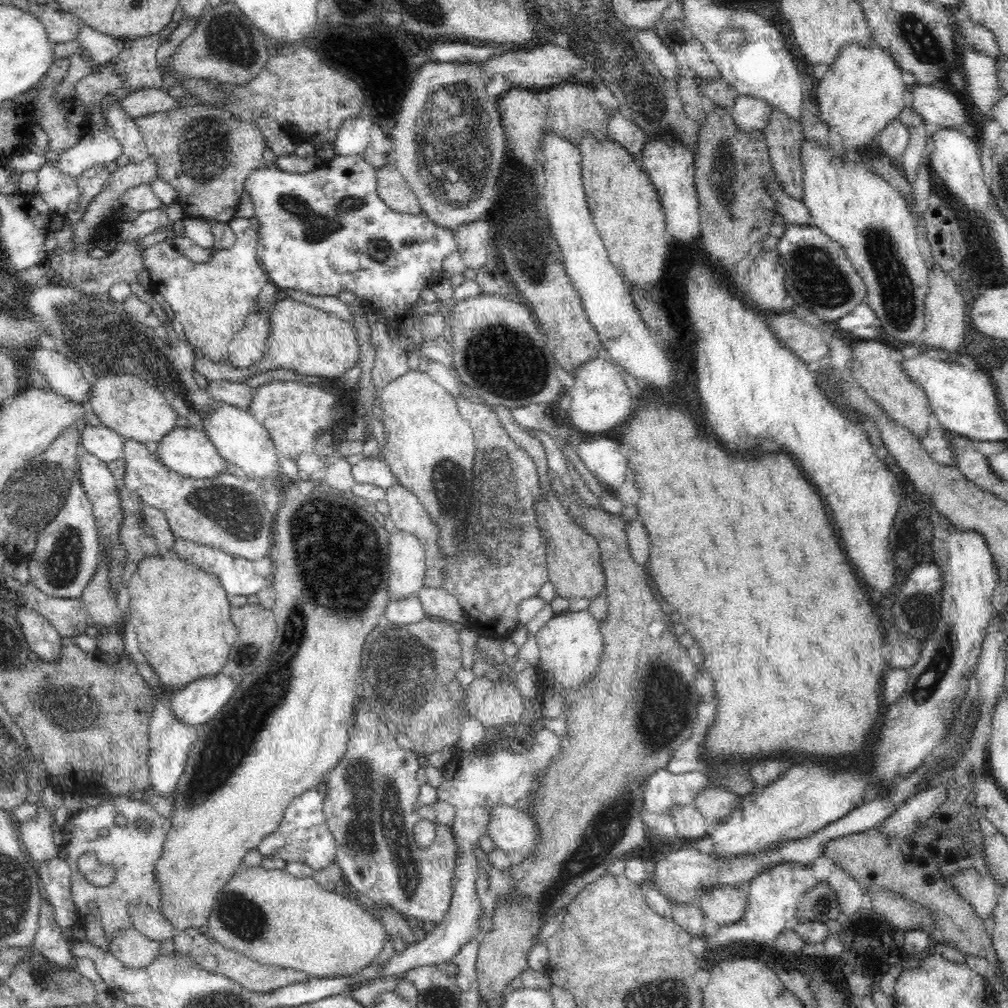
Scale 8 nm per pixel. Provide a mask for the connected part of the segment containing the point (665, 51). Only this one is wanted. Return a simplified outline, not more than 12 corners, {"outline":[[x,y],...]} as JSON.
{"outline":[[655,30],[636,38],[662,76],[676,84],[680,64]]}

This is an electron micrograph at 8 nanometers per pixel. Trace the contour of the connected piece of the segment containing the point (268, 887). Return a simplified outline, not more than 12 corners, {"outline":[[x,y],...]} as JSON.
{"outline":[[242,868],[209,933],[311,978],[358,975],[376,912],[285,869]]}

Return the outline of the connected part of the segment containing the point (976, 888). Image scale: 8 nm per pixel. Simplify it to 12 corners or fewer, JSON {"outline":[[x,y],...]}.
{"outline":[[976,869],[951,878],[980,918],[996,908],[996,884]]}

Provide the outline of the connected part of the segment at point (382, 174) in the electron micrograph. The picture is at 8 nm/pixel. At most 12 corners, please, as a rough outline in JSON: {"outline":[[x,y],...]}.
{"outline":[[394,166],[377,169],[377,191],[388,208],[420,214],[422,207]]}

